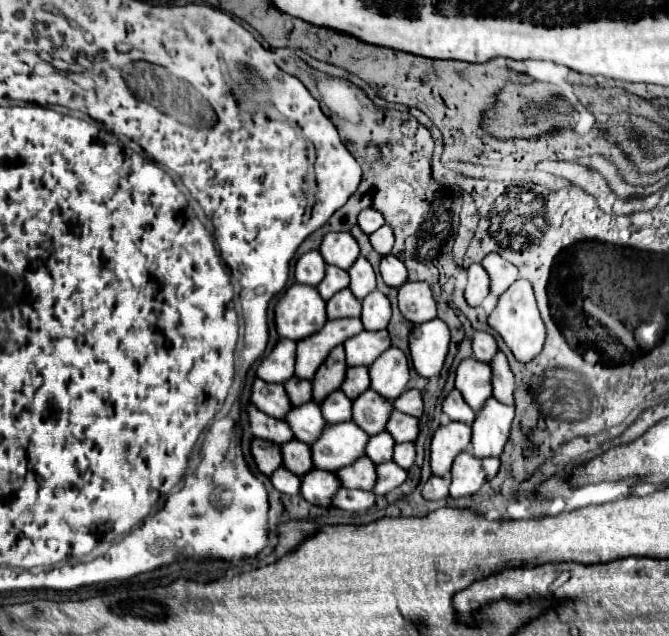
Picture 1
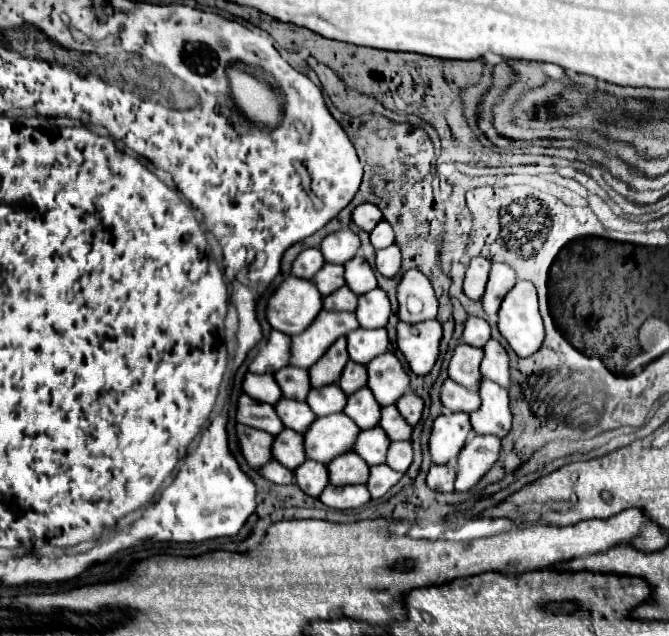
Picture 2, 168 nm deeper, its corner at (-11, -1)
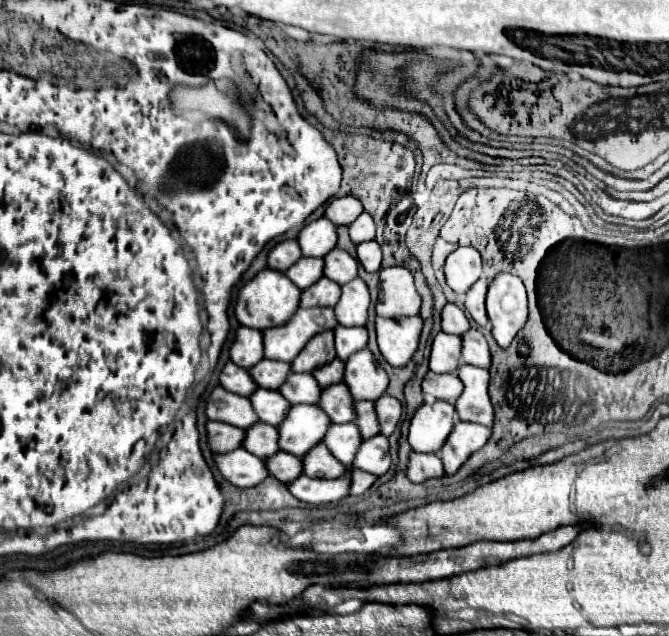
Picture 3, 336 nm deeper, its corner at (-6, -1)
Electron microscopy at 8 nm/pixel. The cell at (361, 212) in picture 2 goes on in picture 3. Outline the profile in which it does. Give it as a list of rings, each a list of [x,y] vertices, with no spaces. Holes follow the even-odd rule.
[[[353,196],[333,198],[325,206],[325,218],[329,218],[333,224],[351,224],[359,214],[363,212],[363,206]]]

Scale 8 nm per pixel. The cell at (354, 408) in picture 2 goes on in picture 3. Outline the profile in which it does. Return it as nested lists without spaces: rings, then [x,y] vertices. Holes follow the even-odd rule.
[[[335,384],[323,388],[323,394],[319,396],[317,406],[331,418],[335,424],[353,422],[355,410],[353,410],[353,398],[345,384]]]

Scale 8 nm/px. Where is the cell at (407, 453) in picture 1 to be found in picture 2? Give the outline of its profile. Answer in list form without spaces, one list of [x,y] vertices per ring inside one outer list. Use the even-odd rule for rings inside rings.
[[[392,442],[386,464],[398,472],[406,472],[412,464],[412,458],[414,458],[414,450],[410,442]]]

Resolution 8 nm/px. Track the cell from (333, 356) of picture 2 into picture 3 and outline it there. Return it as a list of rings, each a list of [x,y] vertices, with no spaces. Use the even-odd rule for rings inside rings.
[[[323,330],[323,334],[315,334],[311,342],[297,354],[295,362],[291,362],[293,372],[313,372],[323,366],[323,362],[331,362],[335,358],[335,342],[333,330]]]

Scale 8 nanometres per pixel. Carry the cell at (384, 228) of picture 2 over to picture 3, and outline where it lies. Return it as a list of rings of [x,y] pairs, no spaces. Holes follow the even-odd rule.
[[[367,212],[359,214],[359,218],[355,218],[355,222],[349,224],[349,238],[355,244],[375,238],[375,222]]]

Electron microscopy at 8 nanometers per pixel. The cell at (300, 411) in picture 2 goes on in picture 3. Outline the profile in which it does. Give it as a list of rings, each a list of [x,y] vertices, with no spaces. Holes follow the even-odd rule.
[[[259,388],[259,390],[255,390],[255,394],[249,396],[249,400],[251,400],[251,406],[253,406],[255,414],[259,416],[259,420],[265,424],[271,424],[271,426],[277,426],[285,418],[285,414],[291,406],[277,390]]]

